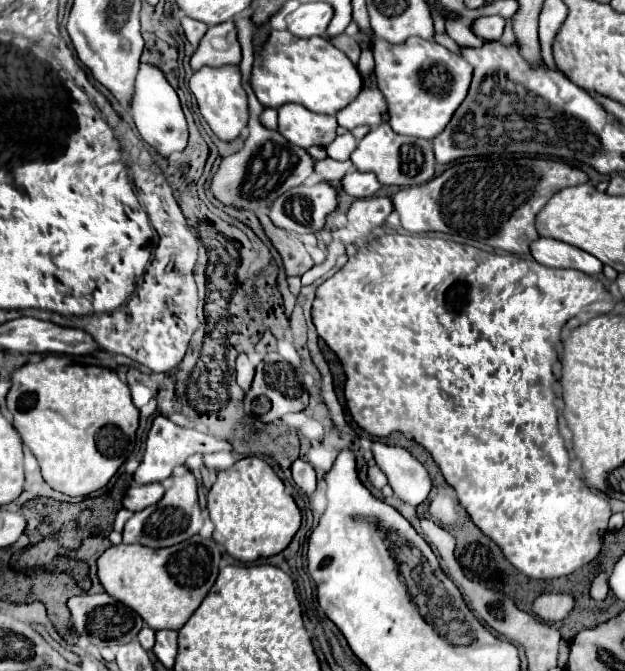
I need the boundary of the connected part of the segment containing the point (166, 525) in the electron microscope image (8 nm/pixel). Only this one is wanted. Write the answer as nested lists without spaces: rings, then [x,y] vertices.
[[[176,469],[172,477],[174,477],[174,485],[164,493],[164,497],[156,505],[150,505],[148,509],[134,513],[126,521],[122,533],[124,543],[140,543],[146,547],[170,547],[186,541],[188,537],[200,531],[202,515],[198,507],[198,485],[194,475],[186,469]]]

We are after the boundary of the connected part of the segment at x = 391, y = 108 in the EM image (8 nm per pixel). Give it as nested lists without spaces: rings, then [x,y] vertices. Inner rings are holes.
[[[408,37],[408,41],[400,45],[374,39],[372,51],[376,61],[376,83],[388,103],[388,123],[394,133],[420,139],[434,139],[436,133],[442,133],[468,93],[472,79],[472,67],[468,61],[436,41],[420,37]]]

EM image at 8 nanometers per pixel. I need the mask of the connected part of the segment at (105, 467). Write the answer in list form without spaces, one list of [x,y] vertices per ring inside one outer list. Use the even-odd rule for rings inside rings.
[[[48,355],[38,363],[26,363],[16,369],[12,373],[12,387],[6,395],[6,407],[12,413],[12,425],[20,433],[24,445],[38,459],[44,481],[52,489],[70,497],[90,495],[112,479],[112,475],[124,463],[124,457],[106,457],[104,453],[124,451],[122,437],[118,435],[136,435],[140,417],[140,411],[130,399],[128,385],[114,371],[96,365],[80,365],[68,355]],[[100,443],[108,449],[100,449]]]

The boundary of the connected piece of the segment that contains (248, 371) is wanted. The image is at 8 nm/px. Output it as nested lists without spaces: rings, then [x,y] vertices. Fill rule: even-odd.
[[[238,355],[236,359],[236,375],[238,375],[238,385],[248,391],[254,379],[254,365],[248,361],[246,355]]]

